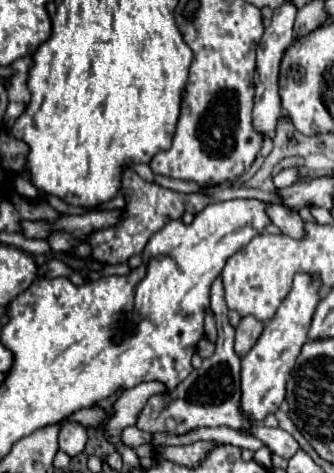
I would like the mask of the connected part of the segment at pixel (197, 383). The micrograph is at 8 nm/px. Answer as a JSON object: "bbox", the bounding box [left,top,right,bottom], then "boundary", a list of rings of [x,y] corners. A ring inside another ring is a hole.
{"bbox":[137,276,255,434],"boundary":[[[221,276],[215,278],[211,286],[211,308],[217,320],[217,350],[211,358],[203,360],[199,370],[193,370],[173,392],[167,392],[167,396],[151,396],[149,402],[145,404],[143,412],[139,414],[137,428],[143,432],[167,432],[165,422],[173,420],[175,422],[175,434],[185,434],[193,428],[201,426],[227,426],[233,430],[249,430],[255,422],[245,416],[241,410],[241,360],[233,350],[233,338],[235,338],[235,328],[227,320],[227,304],[225,304],[225,290]]]}

